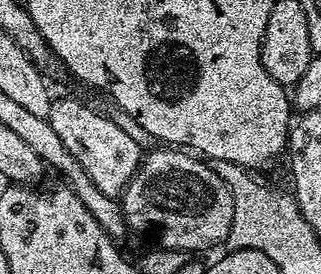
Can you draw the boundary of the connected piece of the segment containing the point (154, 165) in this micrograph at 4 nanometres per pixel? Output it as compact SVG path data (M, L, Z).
M160 147L144 156L142 165L125 187L121 198L123 218L132 226L144 225L158 244L165 249L181 249L188 255L195 255L198 249L222 246L229 235L233 222L233 195L229 186L222 181L216 171L211 171L206 160L192 155L179 147Z

